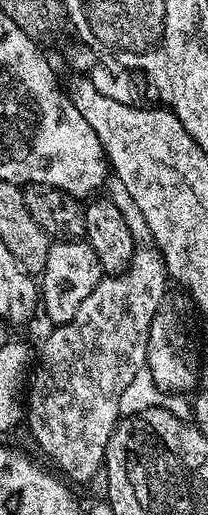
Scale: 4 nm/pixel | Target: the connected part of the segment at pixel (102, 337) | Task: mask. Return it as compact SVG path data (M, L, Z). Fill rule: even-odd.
M135 249L126 271L103 276L84 299L84 304L80 304L80 312L76 312L70 322L53 327L54 331L42 346L42 355L39 358L37 355L24 418L27 423L30 421L30 434L35 444L59 466L57 469L71 483L86 482L103 469L108 440L120 418L120 396L124 396L124 388L132 384L132 376L146 365L148 332L160 304L168 297L166 282L166 265L157 249Z

